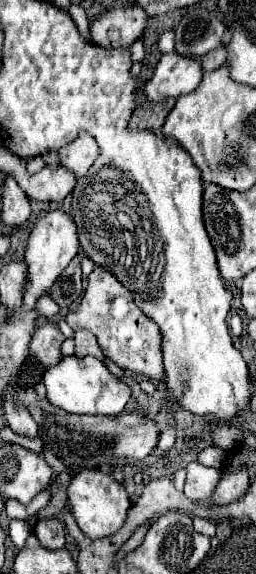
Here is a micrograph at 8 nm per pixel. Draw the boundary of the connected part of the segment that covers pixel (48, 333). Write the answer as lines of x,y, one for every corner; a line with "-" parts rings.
45,323
37,327
33,339
31,339
31,355
37,357
45,367
51,367
61,361
61,343
65,341
65,335
59,331
55,323

